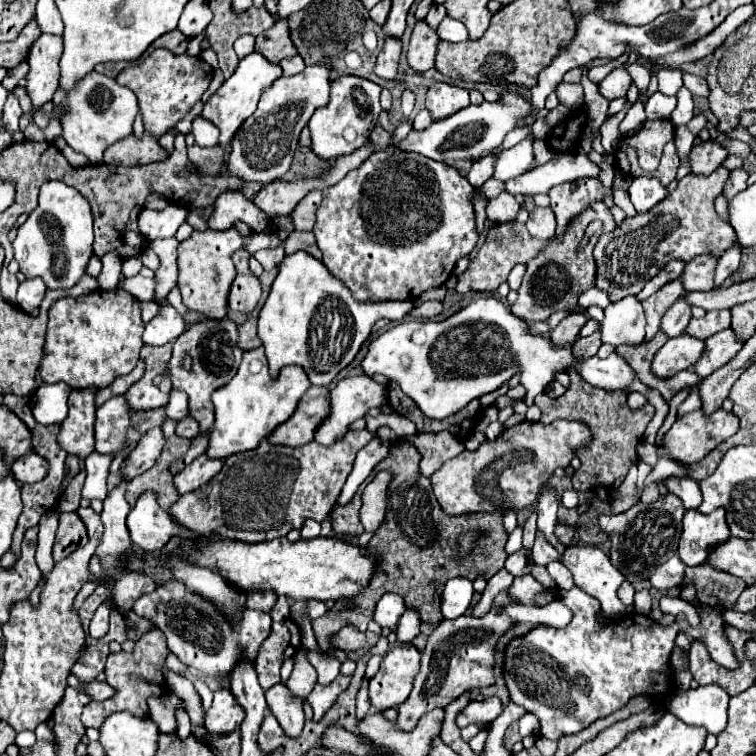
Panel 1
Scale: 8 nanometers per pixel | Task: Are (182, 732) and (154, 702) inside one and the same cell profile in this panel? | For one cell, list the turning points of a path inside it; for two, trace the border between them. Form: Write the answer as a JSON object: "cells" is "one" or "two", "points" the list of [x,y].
{"cells":"two","points":[[176,734],[176,711],[178,709],[184,709],[188,712]]}

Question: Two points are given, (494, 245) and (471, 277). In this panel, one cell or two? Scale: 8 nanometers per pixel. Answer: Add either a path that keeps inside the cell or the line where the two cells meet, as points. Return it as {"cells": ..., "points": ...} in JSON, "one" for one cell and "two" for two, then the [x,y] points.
{"cells":"one","points":[[489,266]]}

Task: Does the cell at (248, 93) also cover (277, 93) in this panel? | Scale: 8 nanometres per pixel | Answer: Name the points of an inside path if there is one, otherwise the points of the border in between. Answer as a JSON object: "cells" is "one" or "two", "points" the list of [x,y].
{"cells":"two","points":[[228,150],[239,127],[242,127],[243,123],[255,113],[261,95],[282,76]]}

